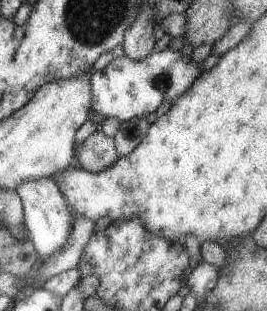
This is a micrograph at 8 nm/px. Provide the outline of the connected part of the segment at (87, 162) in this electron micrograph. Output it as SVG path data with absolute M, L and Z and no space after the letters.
M96 130L78 146L79 166L86 171L98 173L112 167L118 161L119 153L115 139Z

